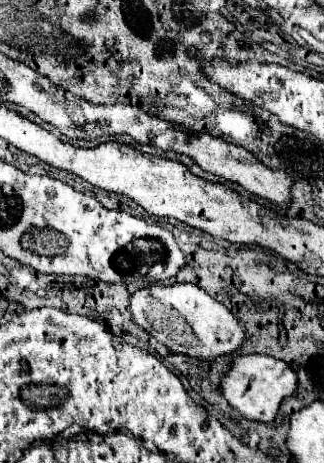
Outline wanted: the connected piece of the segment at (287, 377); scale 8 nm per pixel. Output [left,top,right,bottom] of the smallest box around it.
[219,354,297,422]

